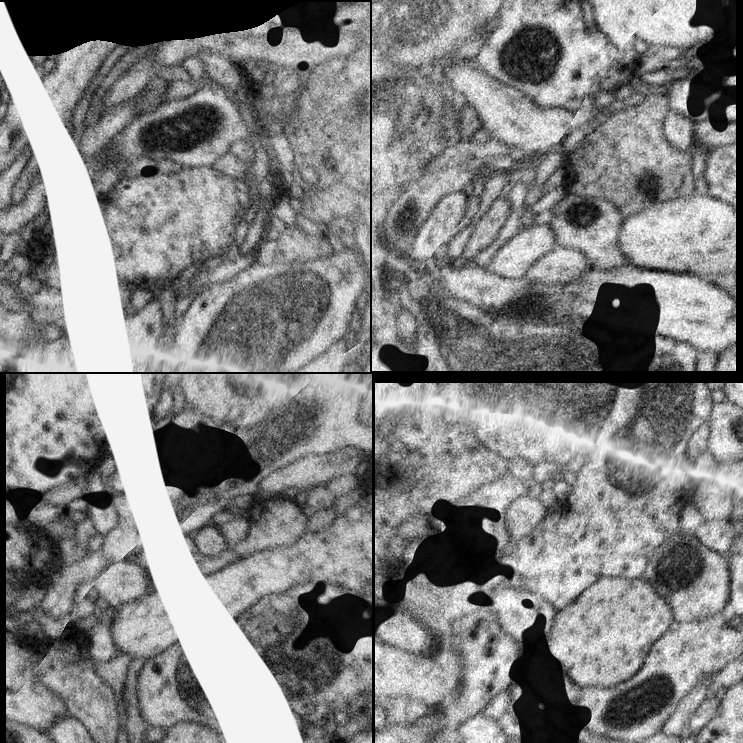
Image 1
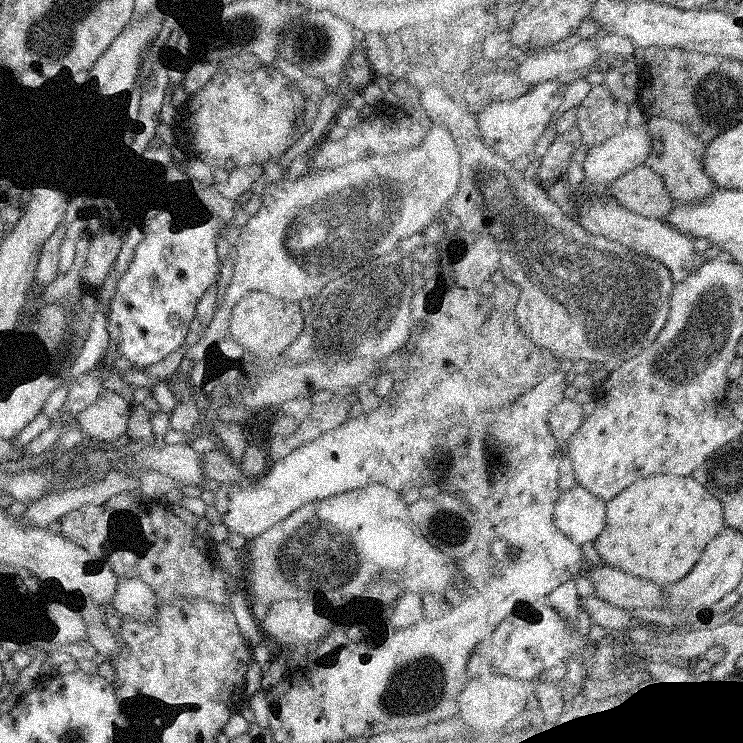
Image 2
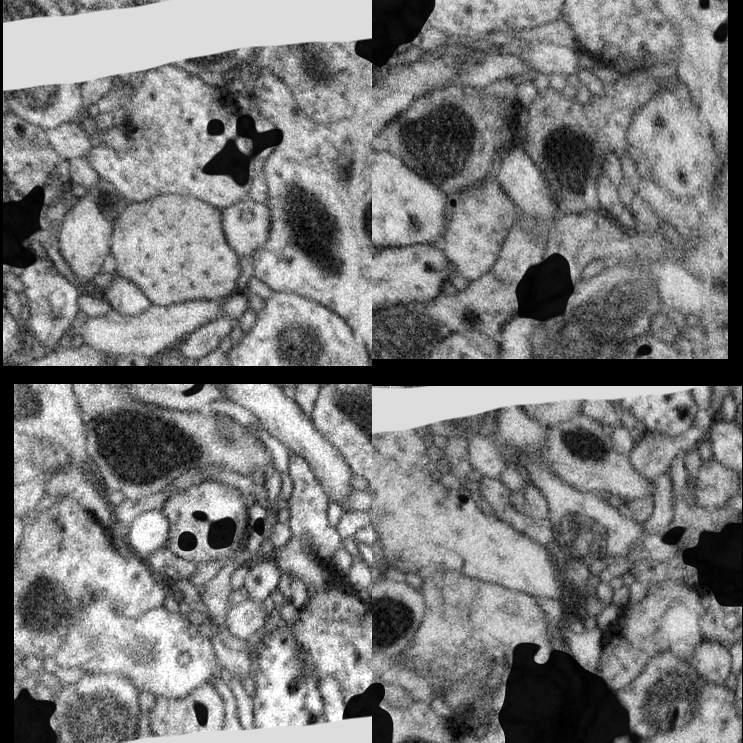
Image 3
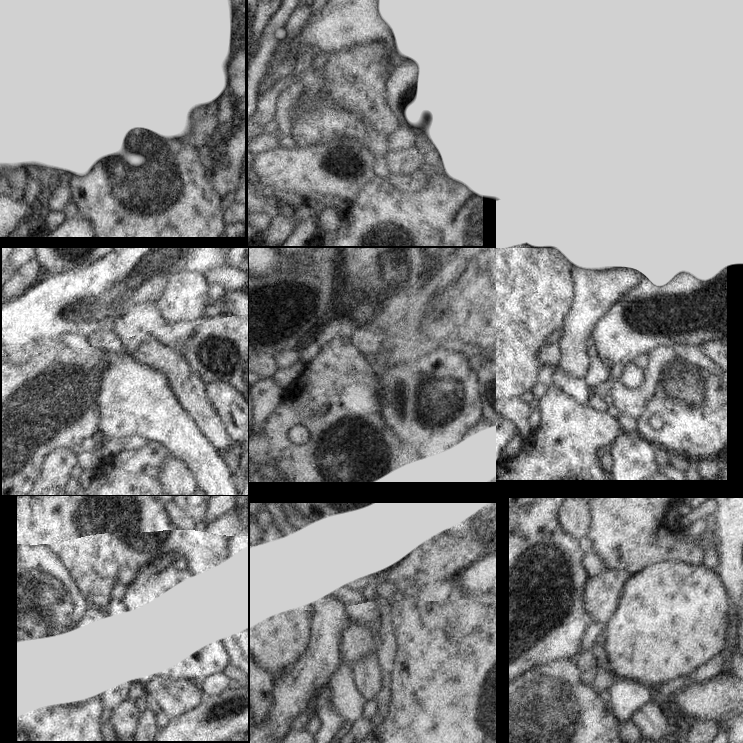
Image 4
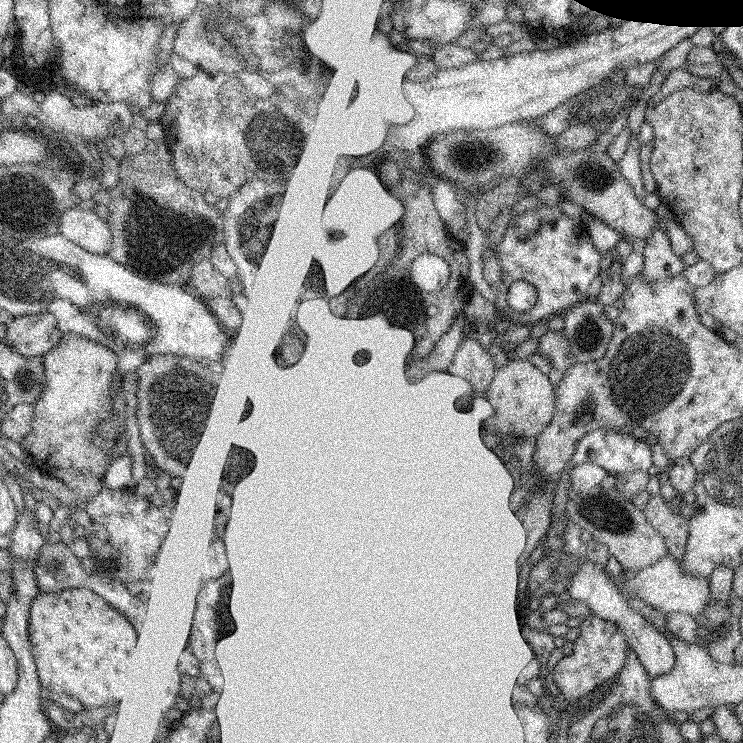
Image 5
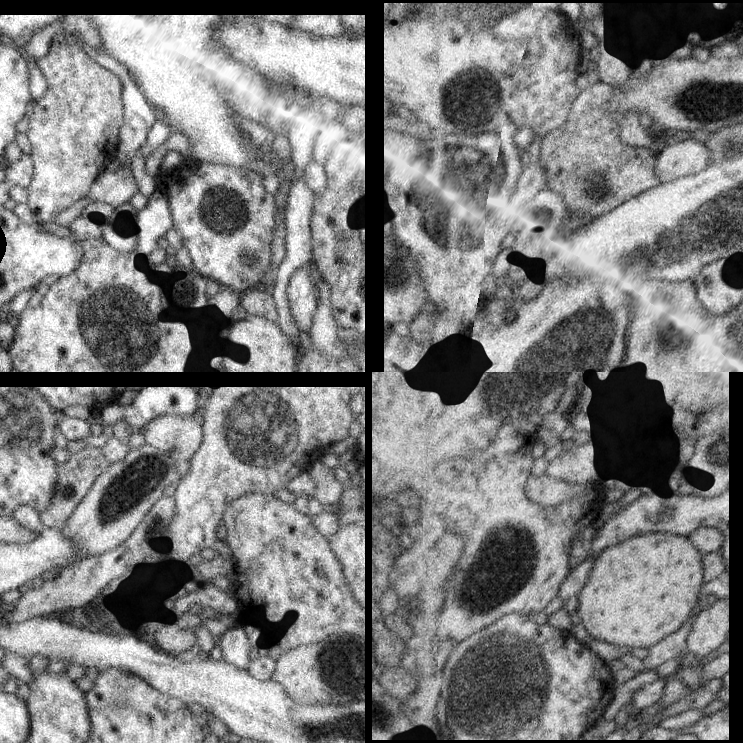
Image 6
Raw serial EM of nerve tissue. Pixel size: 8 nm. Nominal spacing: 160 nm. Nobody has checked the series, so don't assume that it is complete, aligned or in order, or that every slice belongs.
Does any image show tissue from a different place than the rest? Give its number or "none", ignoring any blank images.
none

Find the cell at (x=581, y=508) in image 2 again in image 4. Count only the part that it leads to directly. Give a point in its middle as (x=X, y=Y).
(x=603, y=593)

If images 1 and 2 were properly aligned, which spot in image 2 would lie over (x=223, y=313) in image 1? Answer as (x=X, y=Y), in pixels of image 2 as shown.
(x=297, y=207)

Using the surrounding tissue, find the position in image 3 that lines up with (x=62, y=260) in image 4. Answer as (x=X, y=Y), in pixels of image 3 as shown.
(x=582, y=201)

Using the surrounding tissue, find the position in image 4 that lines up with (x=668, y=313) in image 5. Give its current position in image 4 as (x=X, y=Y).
(x=559, y=452)

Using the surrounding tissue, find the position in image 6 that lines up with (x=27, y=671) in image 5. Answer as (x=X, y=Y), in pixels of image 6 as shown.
(x=690, y=616)

